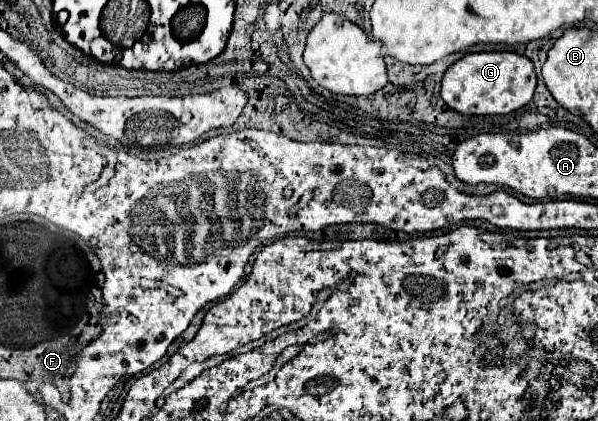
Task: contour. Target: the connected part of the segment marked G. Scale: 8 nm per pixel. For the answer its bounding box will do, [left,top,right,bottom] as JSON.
[440,52,536,114]

